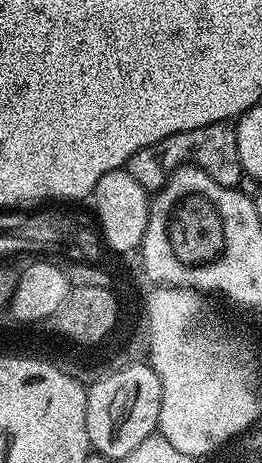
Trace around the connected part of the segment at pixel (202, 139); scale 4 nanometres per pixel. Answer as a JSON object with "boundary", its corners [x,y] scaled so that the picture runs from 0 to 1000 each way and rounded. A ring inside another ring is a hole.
{"boundary":[[[824,261],[790,266],[790,274],[744,274],[672,287],[660,296],[607,300],[607,309],[576,317],[546,317],[546,326],[515,326],[515,335],[500,335],[500,343],[469,361],[492,371],[500,387],[515,387],[515,395],[531,395],[557,417],[580,421],[622,406],[630,389],[698,356],[760,359],[790,369],[790,378],[805,378],[805,387],[821,387],[821,395],[916,402],[927,376],[912,352],[901,276],[855,261]]]}

